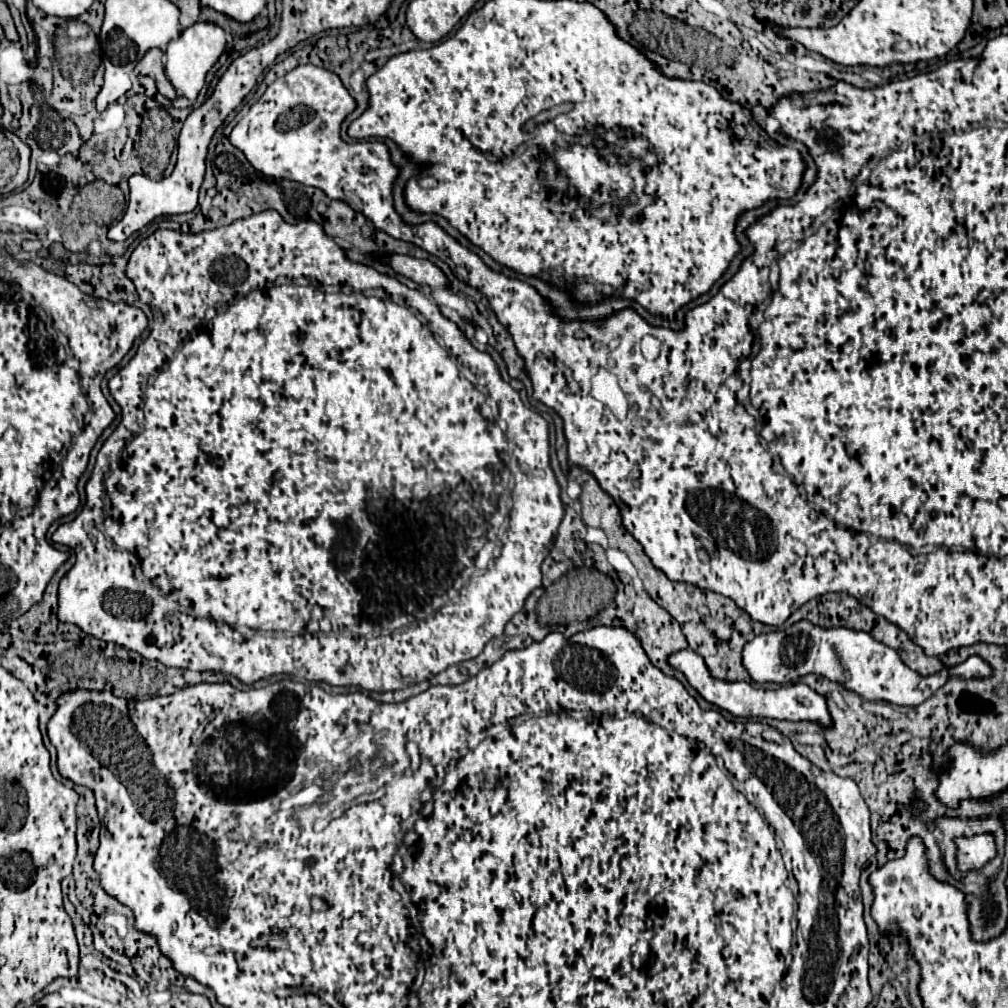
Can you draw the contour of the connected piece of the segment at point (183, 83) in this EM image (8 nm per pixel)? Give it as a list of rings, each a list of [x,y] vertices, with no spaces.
[[[202,21],[190,25],[188,29],[184,29],[180,33],[178,39],[172,39],[168,43],[168,49],[166,49],[166,75],[168,75],[170,83],[176,87],[178,95],[182,95],[190,101],[196,101],[198,93],[204,87],[208,71],[218,61],[224,47],[226,47],[224,29],[218,27],[216,23],[202,23]]]

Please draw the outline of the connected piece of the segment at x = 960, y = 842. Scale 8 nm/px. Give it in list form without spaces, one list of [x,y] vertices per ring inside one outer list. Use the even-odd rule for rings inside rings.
[[[992,833],[972,837],[956,837],[956,867],[960,871],[980,871],[990,859],[996,857],[996,841]]]

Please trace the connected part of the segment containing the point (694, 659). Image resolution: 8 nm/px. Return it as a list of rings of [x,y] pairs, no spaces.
[[[682,649],[670,655],[668,659],[670,667],[682,671],[688,679],[688,683],[712,705],[726,709],[728,713],[732,713],[734,717],[772,717],[772,719],[786,719],[786,721],[816,721],[824,727],[830,725],[830,715],[826,709],[826,699],[818,693],[814,693],[808,685],[788,685],[788,687],[780,687],[776,691],[766,691],[766,689],[754,689],[752,685],[744,683],[744,681],[724,681],[724,679],[714,679],[704,663],[704,659],[690,651],[690,649]]]

